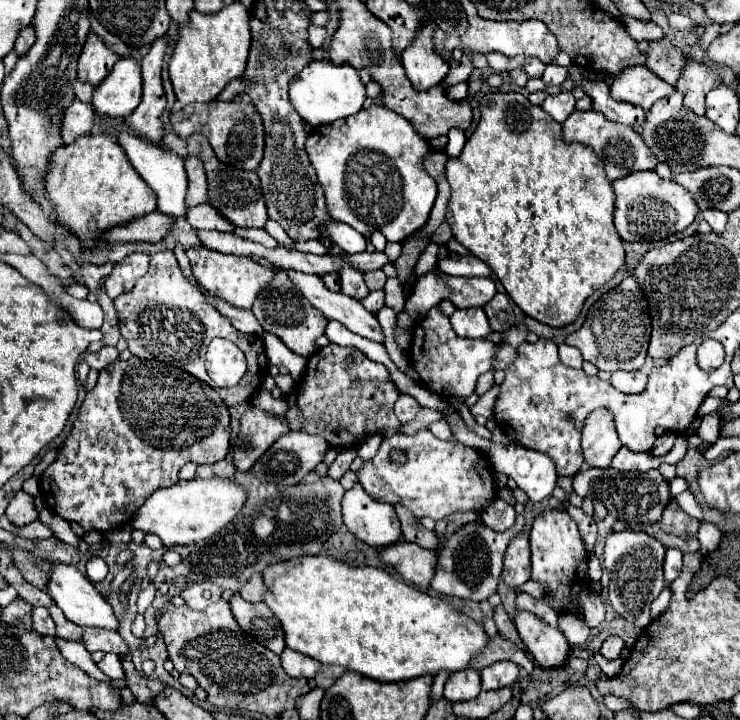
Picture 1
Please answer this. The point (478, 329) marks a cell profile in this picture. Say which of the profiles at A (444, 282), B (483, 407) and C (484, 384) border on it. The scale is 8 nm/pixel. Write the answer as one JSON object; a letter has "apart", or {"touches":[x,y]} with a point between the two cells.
{"A":{"touches":[470,307]},"B":"apart","C":"apart"}

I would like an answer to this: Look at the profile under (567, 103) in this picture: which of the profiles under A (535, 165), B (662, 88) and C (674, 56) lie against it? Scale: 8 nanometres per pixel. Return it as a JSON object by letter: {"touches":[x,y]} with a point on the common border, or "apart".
{"A":{"touches":[550,115]},"B":"apart","C":"apart"}

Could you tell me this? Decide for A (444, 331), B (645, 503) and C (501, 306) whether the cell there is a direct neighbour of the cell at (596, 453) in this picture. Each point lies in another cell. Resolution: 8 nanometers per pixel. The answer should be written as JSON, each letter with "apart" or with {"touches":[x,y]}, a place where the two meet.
{"A":"apart","B":{"touches":[600,467]},"C":"apart"}

